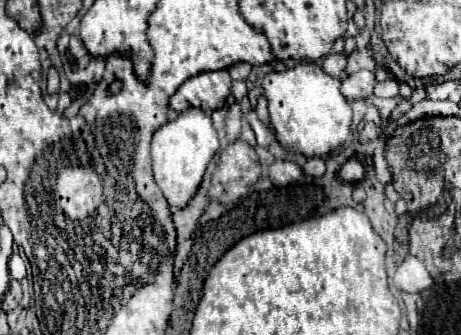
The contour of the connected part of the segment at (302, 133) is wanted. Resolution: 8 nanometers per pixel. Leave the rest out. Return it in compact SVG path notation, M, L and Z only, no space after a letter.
M300 62L284 72L270 72L262 80L268 98L270 128L278 142L288 150L304 156L326 156L334 152L350 136L352 110L340 94L340 80L322 72L314 62Z

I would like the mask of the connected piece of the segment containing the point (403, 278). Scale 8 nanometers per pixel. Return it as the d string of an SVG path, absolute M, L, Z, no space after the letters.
M406 256L406 260L396 268L394 286L400 292L422 292L432 286L432 278L422 260L416 256Z

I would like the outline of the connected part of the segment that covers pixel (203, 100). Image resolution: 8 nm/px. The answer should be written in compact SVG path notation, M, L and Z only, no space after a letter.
M228 70L218 72L202 72L196 78L188 78L176 94L170 98L170 106L176 112L182 112L186 108L202 108L202 110L218 110L226 104L226 98L230 94L232 78Z

